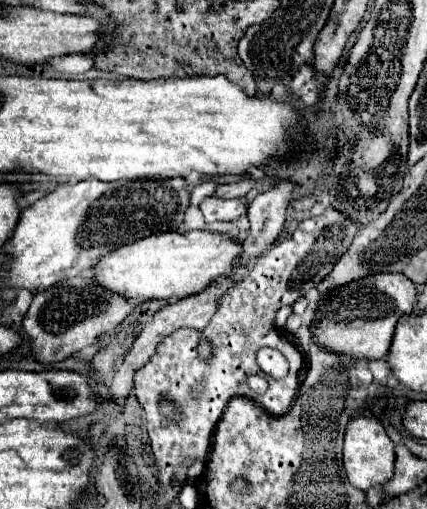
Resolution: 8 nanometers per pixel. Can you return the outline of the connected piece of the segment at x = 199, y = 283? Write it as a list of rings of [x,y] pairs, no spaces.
[[[167,231],[147,239],[133,241],[117,251],[105,255],[91,271],[93,279],[115,293],[131,297],[133,301],[189,297],[205,291],[219,277],[229,277],[235,261],[243,255],[239,241],[231,235],[211,231]]]

